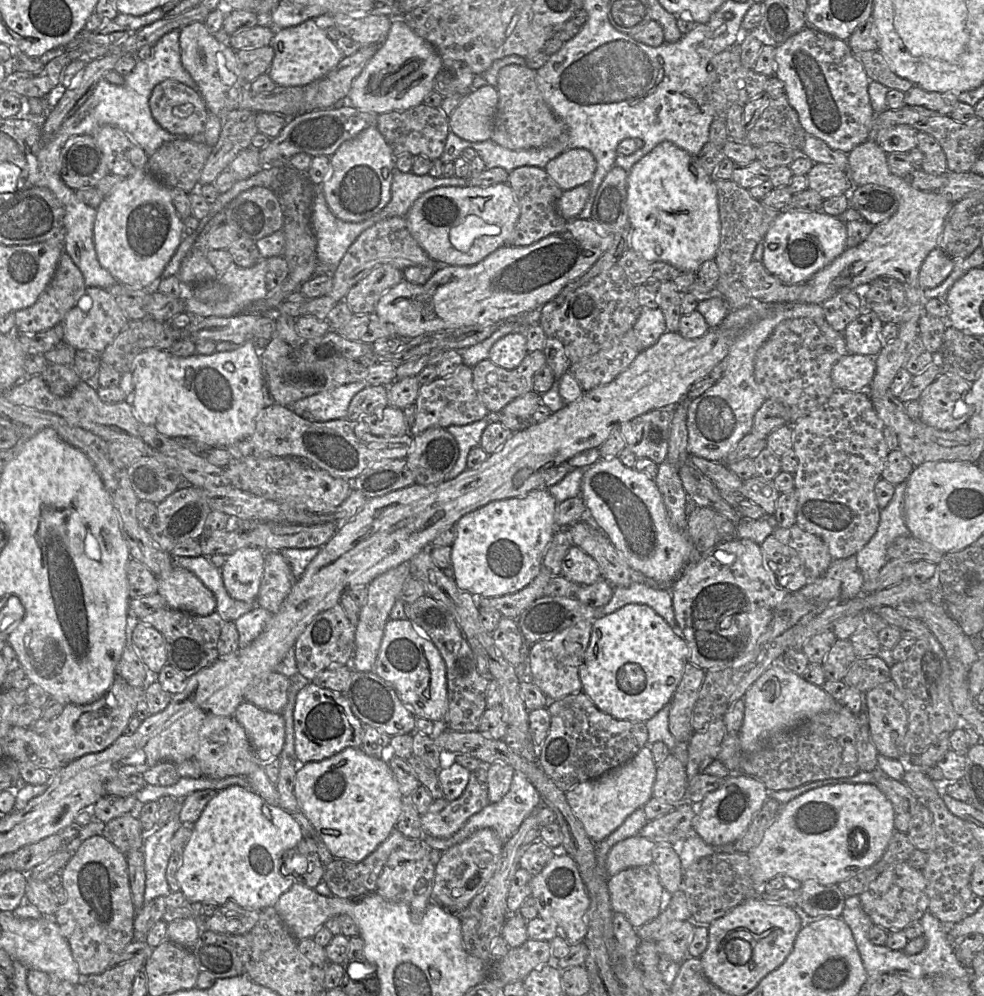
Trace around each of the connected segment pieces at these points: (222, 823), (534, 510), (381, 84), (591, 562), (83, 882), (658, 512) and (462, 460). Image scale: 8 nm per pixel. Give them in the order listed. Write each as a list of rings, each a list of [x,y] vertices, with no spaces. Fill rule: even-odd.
[[[231,785],[218,791],[205,806],[194,823],[186,844],[177,879],[187,903],[215,901],[218,905],[235,903],[241,907],[262,910],[274,906],[279,897],[295,882],[284,873],[282,863],[288,851],[294,849],[302,838],[301,825],[281,806],[268,804],[250,788]]]
[[[547,489],[491,501],[456,522],[451,561],[458,587],[475,598],[513,594],[527,586],[540,572],[542,559],[557,531],[557,501]]]
[[[403,16],[393,18],[386,40],[354,80],[347,102],[360,111],[376,115],[406,111],[423,103],[433,91],[434,78],[441,66],[442,59],[436,48],[418,36],[403,20]]]
[[[572,545],[561,564],[561,574],[579,585],[591,585],[602,579],[598,563],[580,547]]]
[[[102,834],[94,835],[79,845],[63,868],[62,885],[67,891],[68,898],[59,906],[55,920],[70,945],[82,977],[100,974],[114,966],[114,957],[133,941],[136,909],[131,897],[126,856]]]
[[[617,456],[610,459],[600,458],[585,468],[581,495],[590,517],[633,570],[656,580],[659,584],[673,584],[685,566],[695,557],[694,545],[687,530],[681,530],[672,523],[655,480],[634,467],[625,466]]]
[[[487,416],[480,421],[475,421],[467,425],[451,425],[445,428],[455,438],[459,450],[457,461],[451,471],[446,475],[446,480],[454,479],[467,469],[466,462],[468,454],[472,448],[479,445],[481,435],[490,422],[491,420]]]

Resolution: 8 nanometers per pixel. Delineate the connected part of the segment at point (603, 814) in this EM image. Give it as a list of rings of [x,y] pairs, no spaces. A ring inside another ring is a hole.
[[[646,745],[628,762],[598,778],[581,782],[566,791],[567,802],[583,825],[589,838],[599,843],[607,838],[636,809],[653,797],[652,790],[657,768],[653,760],[651,745]]]

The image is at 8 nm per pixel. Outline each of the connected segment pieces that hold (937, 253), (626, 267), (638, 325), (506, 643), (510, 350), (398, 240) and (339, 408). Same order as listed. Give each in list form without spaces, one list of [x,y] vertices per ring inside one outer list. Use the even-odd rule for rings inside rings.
[[[941,248],[933,249],[923,261],[918,283],[922,289],[934,288],[941,284],[951,273],[954,259],[947,255]]]
[[[628,249],[618,261],[634,286],[643,285],[648,279],[673,281],[680,271],[666,262],[647,261],[640,253]]]
[[[658,307],[650,309],[641,308],[640,316],[633,326],[637,339],[637,349],[640,352],[653,346],[659,337],[667,331],[662,310]]]
[[[502,617],[492,633],[496,648],[512,666],[522,662],[522,647],[525,643],[516,620]]]
[[[523,332],[509,333],[498,339],[489,351],[488,359],[506,370],[515,369],[528,354]]]
[[[394,216],[383,219],[363,231],[351,244],[332,273],[332,288],[327,296],[336,302],[344,300],[346,293],[371,270],[380,265],[391,265],[403,271],[407,267],[423,266],[437,268],[437,264],[412,237],[405,217]]]
[[[364,382],[341,385],[333,390],[298,400],[287,407],[298,416],[309,421],[326,422],[344,419],[347,416],[352,398],[366,386],[367,384]]]

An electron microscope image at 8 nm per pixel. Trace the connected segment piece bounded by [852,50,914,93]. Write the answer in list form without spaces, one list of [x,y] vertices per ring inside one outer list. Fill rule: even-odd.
[[[852,51],[862,64],[867,76],[889,89],[908,92],[914,84],[897,76],[889,67],[882,54],[877,51]]]

